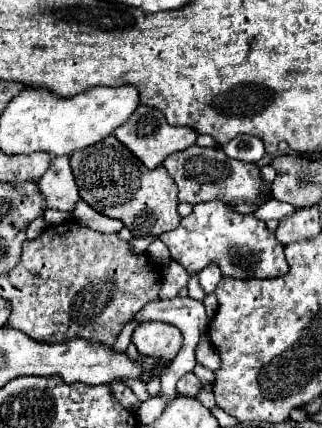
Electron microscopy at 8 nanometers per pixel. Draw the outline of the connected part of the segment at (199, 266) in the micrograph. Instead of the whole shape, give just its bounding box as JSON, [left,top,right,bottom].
[159,200,289,278]

